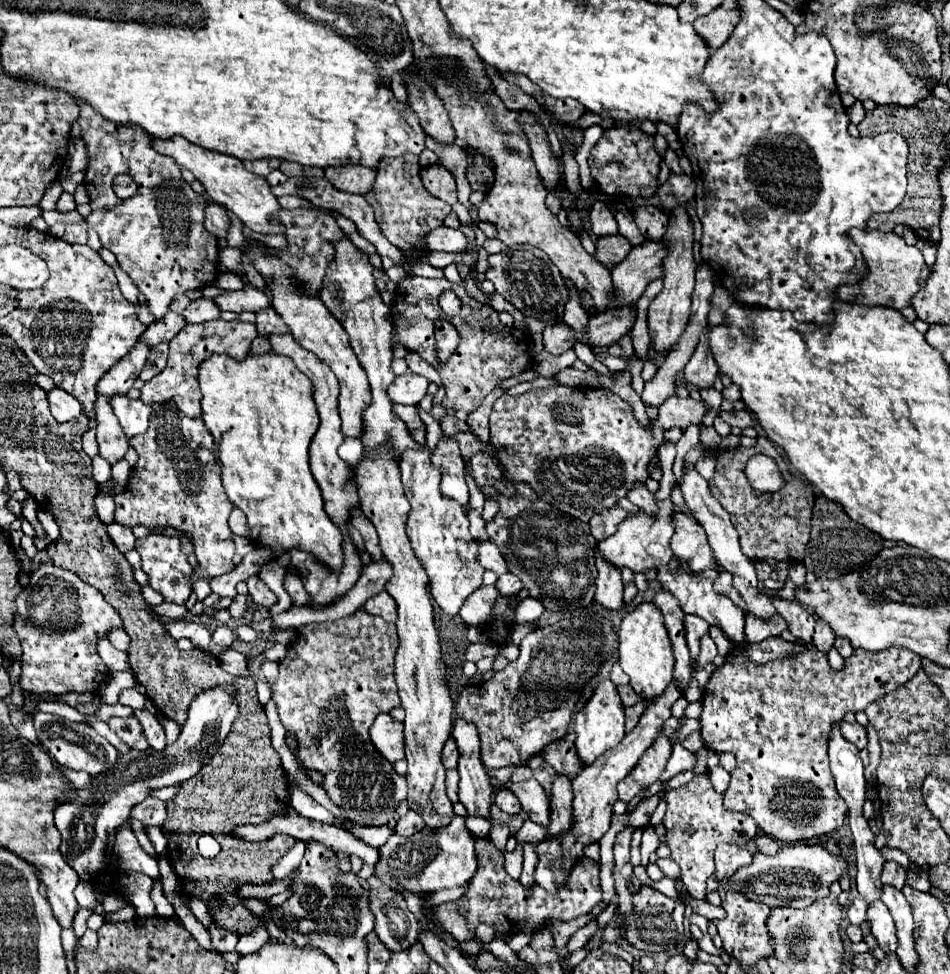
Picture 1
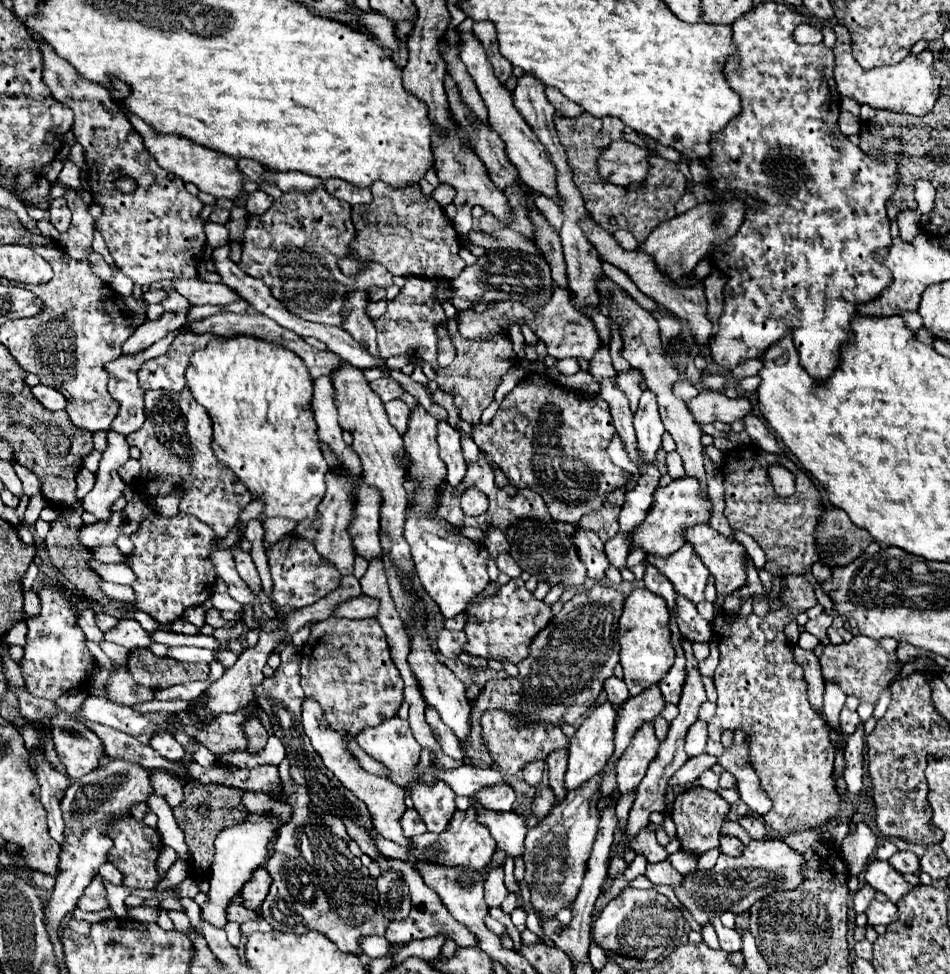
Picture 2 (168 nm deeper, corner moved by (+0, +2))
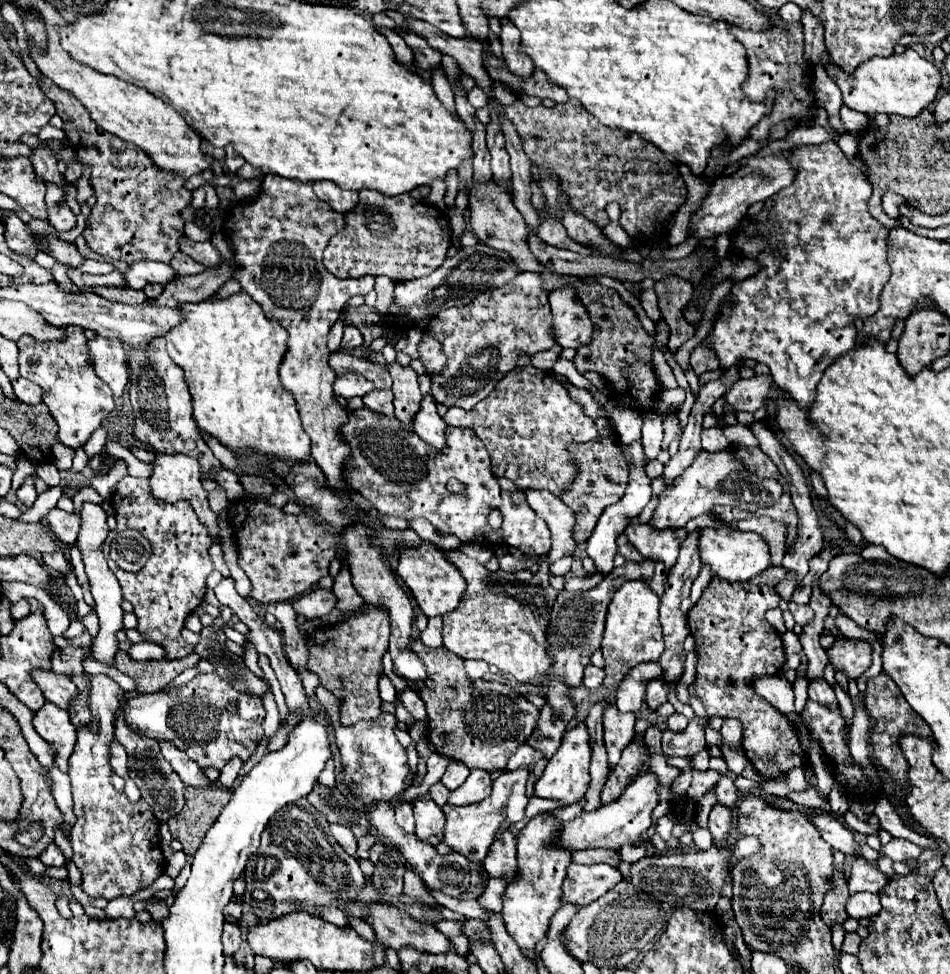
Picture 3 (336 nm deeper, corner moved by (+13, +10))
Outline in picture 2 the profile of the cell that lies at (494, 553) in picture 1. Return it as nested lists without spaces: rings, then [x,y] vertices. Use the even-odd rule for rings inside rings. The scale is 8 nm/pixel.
[[[500,554],[498,558],[496,558],[496,564],[498,564],[498,570],[500,572],[504,572],[504,574],[508,574],[510,578],[518,578],[520,576],[520,566],[516,564],[516,560],[510,556],[510,554]]]

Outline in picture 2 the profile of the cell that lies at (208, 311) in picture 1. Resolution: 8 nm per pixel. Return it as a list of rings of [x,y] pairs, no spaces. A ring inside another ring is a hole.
[[[168,292],[168,296],[162,300],[162,308],[168,312],[178,312],[186,306],[190,306],[190,302],[184,300],[184,296],[178,296],[178,292]]]

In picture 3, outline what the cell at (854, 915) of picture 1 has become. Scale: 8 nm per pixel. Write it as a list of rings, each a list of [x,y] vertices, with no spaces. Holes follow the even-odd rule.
[[[855,860],[851,874],[849,874],[849,894],[857,894],[857,892],[879,892],[879,888],[883,888],[889,882],[889,878],[877,870],[871,868],[867,864],[863,864],[863,860]]]

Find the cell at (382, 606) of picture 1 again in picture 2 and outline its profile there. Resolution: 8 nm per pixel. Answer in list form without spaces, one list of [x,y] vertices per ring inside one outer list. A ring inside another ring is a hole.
[[[358,596],[358,600],[346,600],[336,606],[336,618],[374,618],[378,612],[378,600],[370,596]]]

